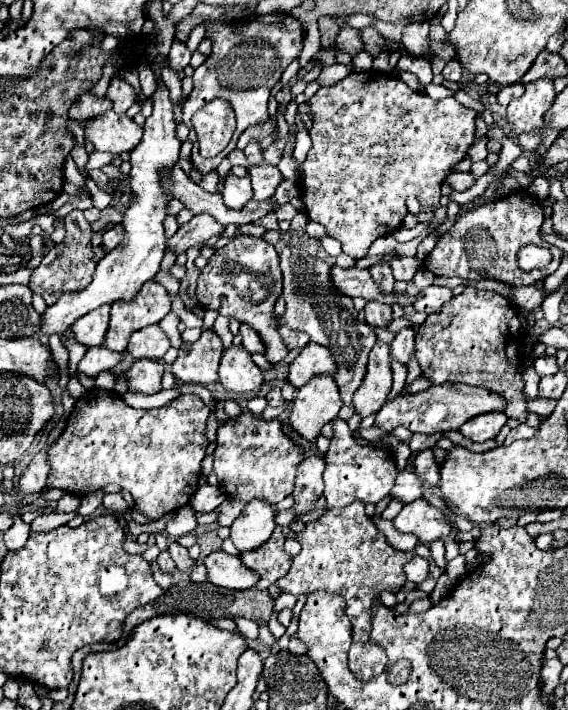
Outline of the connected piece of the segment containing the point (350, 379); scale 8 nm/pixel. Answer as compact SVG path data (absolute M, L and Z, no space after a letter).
M285 244L279 252L283 270L283 298L287 310L283 322L293 330L303 330L309 338L321 346L327 346L335 360L337 372L333 380L341 392L343 404L351 404L355 390L361 386L367 372L367 358L375 346L375 330L367 322L359 320L359 312L353 308L353 298L341 294L331 282L331 266L321 258L311 256L303 244Z

